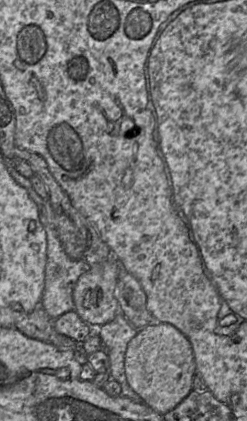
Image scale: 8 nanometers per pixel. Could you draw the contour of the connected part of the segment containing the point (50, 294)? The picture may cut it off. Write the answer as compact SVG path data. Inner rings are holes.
M34 189L25 190L38 208L40 220L47 235L45 282L40 306L45 309L52 320L55 320L64 313L75 309L73 302L73 289L79 277L86 271L87 266L83 259L72 259L66 254L56 230L55 210L50 202L47 199L40 197Z

